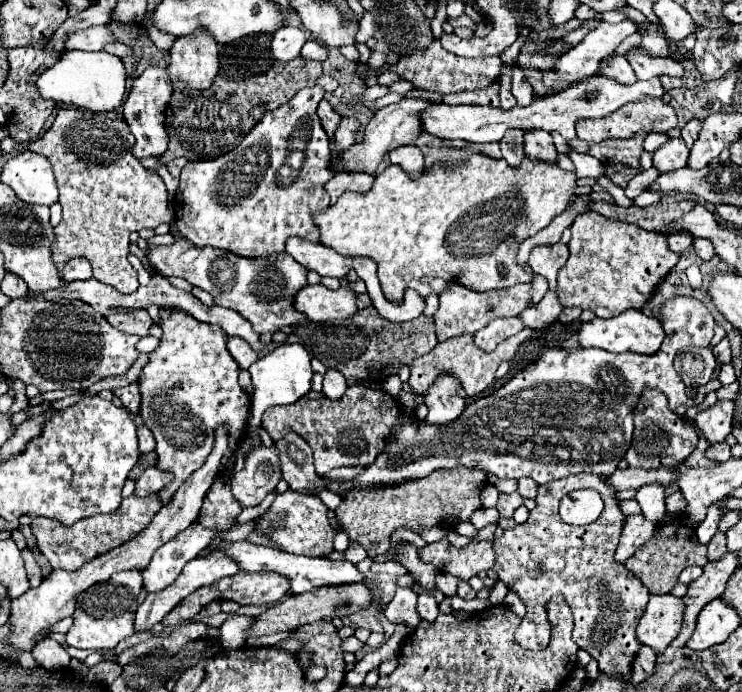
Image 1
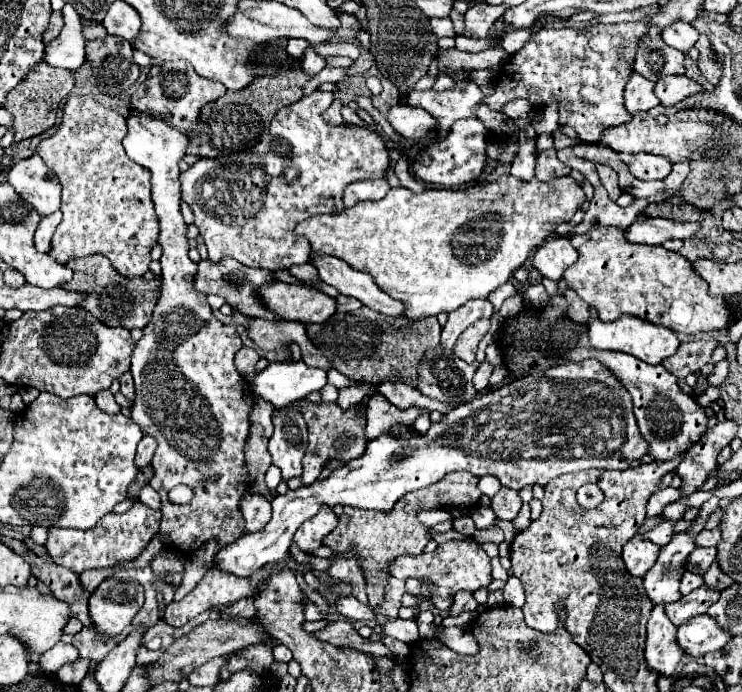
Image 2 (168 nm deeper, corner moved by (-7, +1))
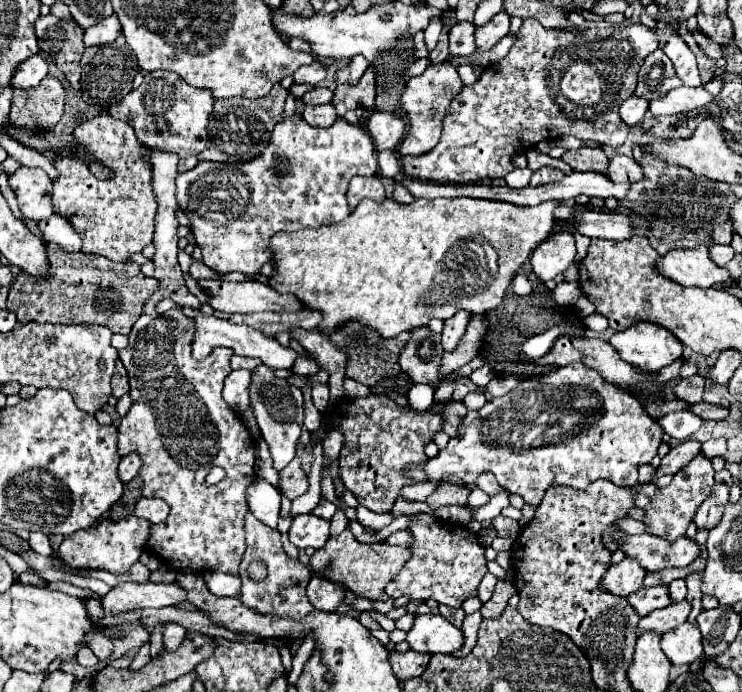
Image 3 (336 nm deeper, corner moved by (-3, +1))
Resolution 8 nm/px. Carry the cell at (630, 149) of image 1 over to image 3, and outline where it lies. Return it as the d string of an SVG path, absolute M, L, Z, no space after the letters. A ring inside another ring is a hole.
M580 147L574 151L566 151L562 159L572 165L576 171L600 171L604 173L608 169L608 157L602 149L590 149L590 147Z

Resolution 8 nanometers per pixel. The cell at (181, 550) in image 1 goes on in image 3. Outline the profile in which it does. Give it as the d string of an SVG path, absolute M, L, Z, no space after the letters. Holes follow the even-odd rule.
M148 641L143 647L140 648L133 662L129 666L130 669L138 670L144 667L148 661L150 661L150 641Z

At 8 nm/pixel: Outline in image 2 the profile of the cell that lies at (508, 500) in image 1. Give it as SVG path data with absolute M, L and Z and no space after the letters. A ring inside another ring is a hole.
M502 487L496 495L490 497L490 509L494 511L494 515L498 519L512 521L518 515L520 507L522 507L522 499L520 499L518 491L512 491L512 489Z

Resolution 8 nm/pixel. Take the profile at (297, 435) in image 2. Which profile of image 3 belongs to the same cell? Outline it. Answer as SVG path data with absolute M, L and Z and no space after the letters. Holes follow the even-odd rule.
M260 365L252 371L252 385L250 385L250 401L254 407L256 421L260 425L262 437L270 447L270 455L274 459L274 469L284 469L296 453L296 445L302 431L302 419L304 419L304 399L302 391L294 389L292 385L286 385L286 379L278 379L274 371L266 365Z

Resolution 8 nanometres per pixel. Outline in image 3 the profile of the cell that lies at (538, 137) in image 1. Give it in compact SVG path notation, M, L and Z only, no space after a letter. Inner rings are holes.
M542 167L542 169L534 171L534 175L530 179L530 185L538 187L538 185L546 185L546 183L556 183L556 181L562 181L562 179L564 179L564 173L560 169Z

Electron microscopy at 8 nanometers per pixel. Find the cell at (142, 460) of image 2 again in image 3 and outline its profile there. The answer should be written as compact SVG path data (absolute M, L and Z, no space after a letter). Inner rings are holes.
M134 451L134 453L130 453L128 457L122 457L120 467L118 467L120 481L122 481L122 483L128 483L130 479L134 479L134 477L138 475L140 467L142 467L142 459L140 459L140 455L138 455L136 451Z

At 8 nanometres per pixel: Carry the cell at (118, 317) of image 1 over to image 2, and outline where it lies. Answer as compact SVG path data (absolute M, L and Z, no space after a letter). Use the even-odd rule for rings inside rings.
M102 255L80 257L74 261L68 261L66 265L74 271L74 277L62 287L86 293L86 301L78 303L80 309L90 311L94 317L98 317L98 321L102 321L108 327L124 327L124 329L132 331L132 329L142 329L150 323L154 305L160 295L160 287L152 279L122 277L112 267L112 263Z

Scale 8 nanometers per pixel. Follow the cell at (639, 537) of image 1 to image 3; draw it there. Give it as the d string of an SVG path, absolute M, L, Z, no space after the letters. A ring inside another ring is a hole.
M622 559L620 563L612 565L602 579L602 585L618 595L630 595L634 589L640 589L646 577L646 569L636 559Z

